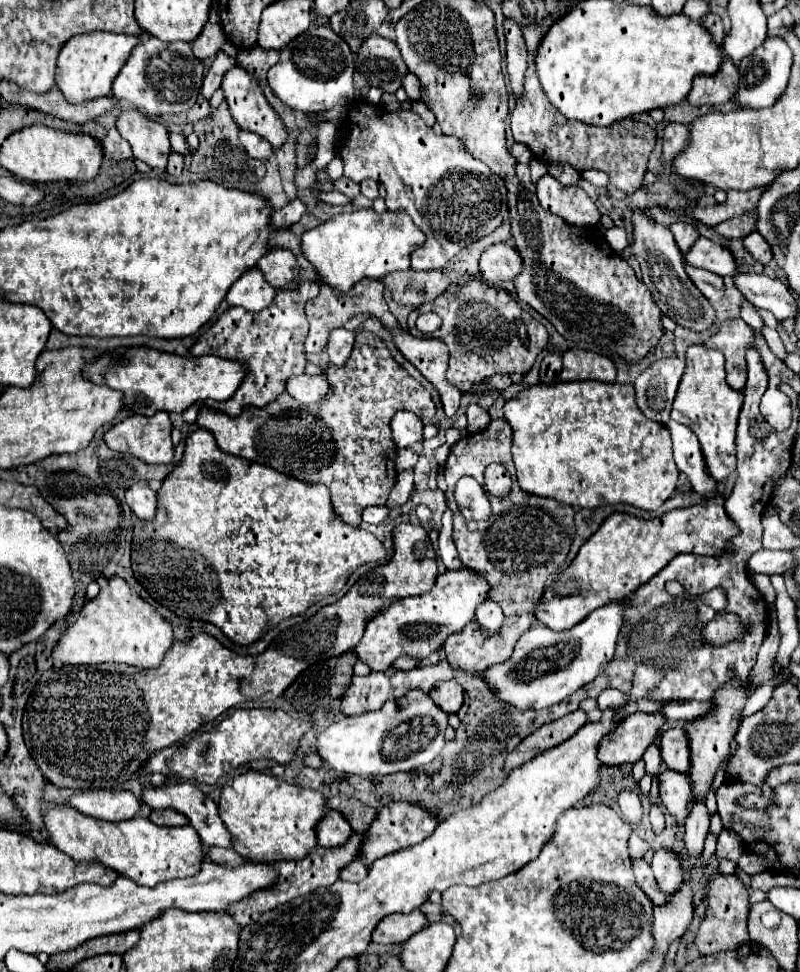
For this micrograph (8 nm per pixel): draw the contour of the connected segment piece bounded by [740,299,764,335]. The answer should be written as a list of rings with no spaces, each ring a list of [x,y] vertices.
[[[742,299],[742,305],[740,305],[740,317],[742,317],[750,327],[754,327],[754,331],[758,331],[758,335],[762,335],[764,321],[762,321],[760,313],[756,311],[756,307],[754,307],[752,303],[746,303],[746,299]]]

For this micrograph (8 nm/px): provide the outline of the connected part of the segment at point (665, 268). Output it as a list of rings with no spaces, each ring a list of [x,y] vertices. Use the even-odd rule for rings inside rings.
[[[640,209],[634,211],[632,223],[634,223],[634,243],[624,249],[622,257],[630,257],[630,255],[638,257],[638,263],[644,273],[642,281],[652,293],[652,299],[656,301],[662,315],[670,317],[680,327],[694,329],[694,331],[708,331],[716,321],[716,311],[712,303],[692,285],[690,277],[686,275],[684,257],[678,251],[678,245],[674,243],[670,229],[660,223],[648,221]]]

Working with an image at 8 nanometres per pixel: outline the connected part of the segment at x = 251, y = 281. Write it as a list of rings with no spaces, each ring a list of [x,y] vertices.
[[[252,267],[250,271],[246,271],[246,275],[242,275],[242,279],[238,279],[238,283],[234,283],[234,287],[230,287],[226,301],[230,305],[240,305],[246,311],[256,313],[268,307],[274,295],[274,287],[270,287],[262,273],[256,267]]]

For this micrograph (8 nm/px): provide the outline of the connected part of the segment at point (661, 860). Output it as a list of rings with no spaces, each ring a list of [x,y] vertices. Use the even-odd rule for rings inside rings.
[[[666,849],[656,851],[652,857],[652,871],[654,871],[660,891],[666,897],[670,897],[672,893],[678,891],[678,887],[682,883],[682,867],[680,867],[678,859],[674,857],[674,853],[670,853]]]

